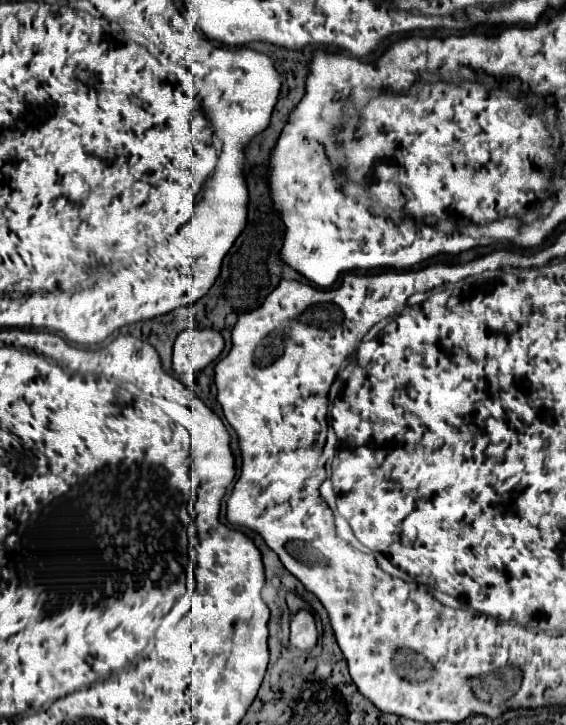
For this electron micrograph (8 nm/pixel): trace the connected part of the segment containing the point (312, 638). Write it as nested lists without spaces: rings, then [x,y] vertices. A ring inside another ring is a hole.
[[[298,610],[290,622],[290,644],[298,650],[312,650],[316,646],[318,632],[314,616],[308,610]]]

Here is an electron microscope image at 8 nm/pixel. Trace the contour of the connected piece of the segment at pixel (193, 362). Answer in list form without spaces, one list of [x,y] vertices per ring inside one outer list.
[[[184,330],[174,342],[172,370],[188,374],[206,368],[224,350],[224,338],[216,330]]]

